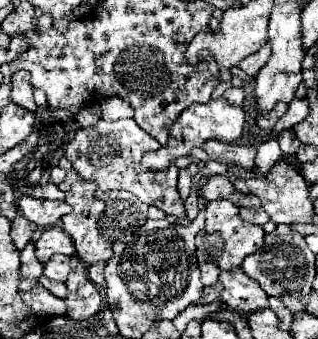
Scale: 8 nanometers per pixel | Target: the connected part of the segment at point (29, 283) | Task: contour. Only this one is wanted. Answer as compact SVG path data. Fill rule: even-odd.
M29 242L21 250L21 284L19 284L19 290L27 292L27 290L35 288L41 274L43 274L43 264L39 264L39 260L35 258L33 242Z

